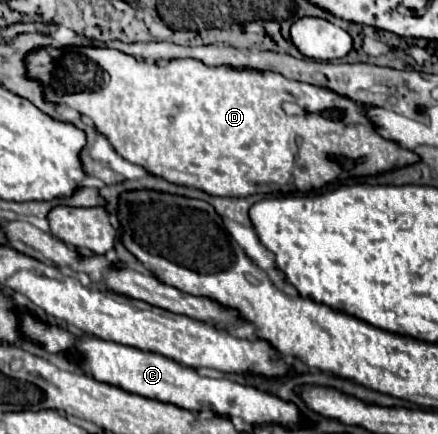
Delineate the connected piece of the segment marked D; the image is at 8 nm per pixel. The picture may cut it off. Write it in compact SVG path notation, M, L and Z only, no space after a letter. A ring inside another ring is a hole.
M68 47L52 51L54 55L42 49L26 61L28 75L44 83L45 100L66 103L82 115L88 115L96 129L110 139L118 155L176 185L196 187L220 197L248 197L254 193L282 197L286 193L310 193L338 181L376 177L420 161L414 151L376 133L374 123L366 115L366 105L354 103L324 87L290 81L272 71L232 69L224 65L208 67L196 59L172 59L168 65L148 65L108 47ZM284 103L298 103L312 115L290 117L282 109Z

